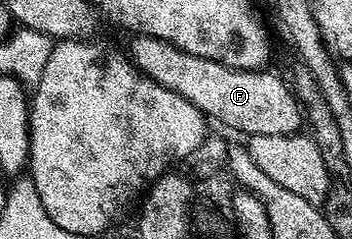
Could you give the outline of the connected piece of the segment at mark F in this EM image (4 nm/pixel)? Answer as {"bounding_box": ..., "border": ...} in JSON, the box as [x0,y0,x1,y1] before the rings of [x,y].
{"bounding_box":[128,34,304,137],"border":[[[135,34],[130,43],[128,58],[142,74],[148,76],[152,81],[164,85],[170,91],[180,93],[192,105],[196,105],[206,116],[207,120],[223,123],[234,131],[239,131],[242,137],[252,135],[297,135],[303,130],[304,116],[302,104],[295,97],[293,90],[288,86],[287,80],[278,75],[273,75],[270,69],[259,69],[257,71],[241,71],[235,67],[225,67],[204,57],[196,57],[192,53],[180,50],[163,39],[157,39],[151,35]]]}

